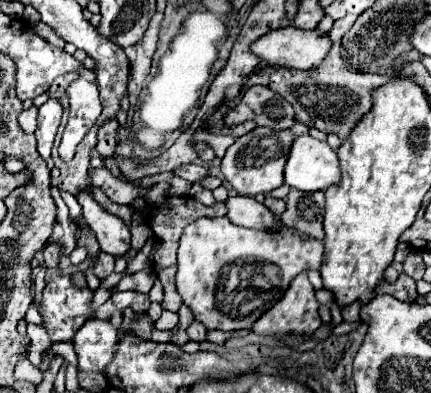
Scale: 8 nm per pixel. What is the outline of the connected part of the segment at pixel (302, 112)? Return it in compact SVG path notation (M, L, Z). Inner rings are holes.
M346 16L346 18L334 22L334 28L330 32L334 46L320 68L306 70L306 72L290 70L292 74L284 74L284 76L274 74L274 78L268 72L260 72L260 76L254 76L254 84L264 84L264 86L272 88L274 92L284 96L294 106L296 122L302 122L308 128L314 126L318 130L324 130L326 134L336 134L342 140L348 138L348 132L352 132L356 120L360 120L360 116L364 116L364 112L368 112L368 108L372 108L372 90L380 88L392 80L392 76L364 74L364 72L348 70L346 64L342 62L340 40L352 28L354 22L356 22L356 16Z

